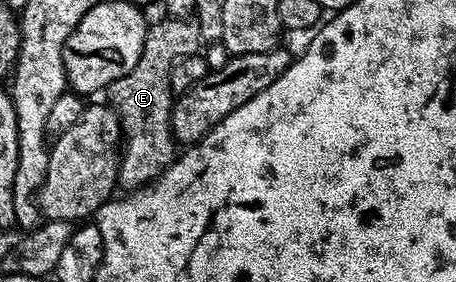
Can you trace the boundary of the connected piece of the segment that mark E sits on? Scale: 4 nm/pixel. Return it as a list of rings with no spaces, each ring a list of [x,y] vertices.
[[[165,18],[149,27],[142,54],[138,58],[138,66],[134,66],[130,74],[122,74],[122,78],[118,78],[111,88],[107,89],[107,99],[120,117],[122,151],[118,184],[121,189],[145,188],[175,161],[178,145],[172,138],[174,97],[170,90],[170,70],[179,57],[195,56],[201,48],[200,27],[195,19]]]

